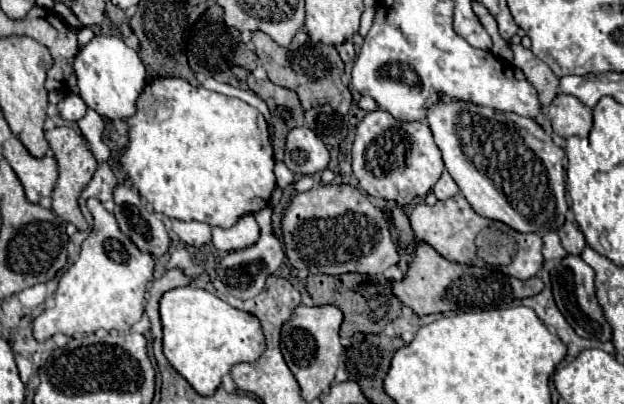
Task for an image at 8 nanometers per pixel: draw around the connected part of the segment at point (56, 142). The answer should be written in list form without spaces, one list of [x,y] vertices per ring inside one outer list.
[[[55,127],[55,129],[47,131],[45,137],[47,137],[49,147],[53,149],[53,155],[55,155],[57,165],[59,165],[59,181],[57,181],[57,185],[53,189],[53,211],[61,219],[73,223],[79,231],[85,231],[87,221],[85,221],[85,217],[83,217],[83,213],[79,209],[77,199],[81,195],[81,189],[85,189],[85,185],[91,181],[93,173],[97,171],[97,161],[91,155],[91,151],[87,149],[87,141],[83,139],[83,135],[79,135],[77,131],[69,129],[69,127]]]

